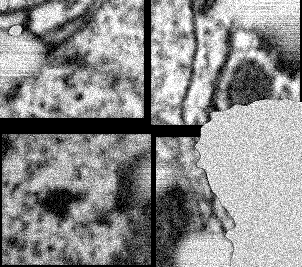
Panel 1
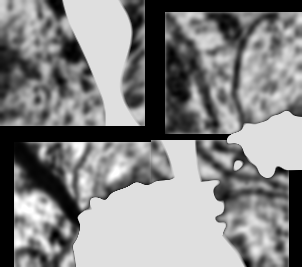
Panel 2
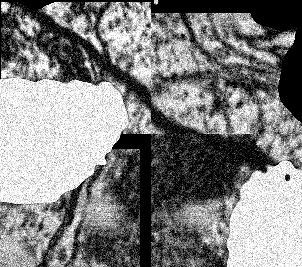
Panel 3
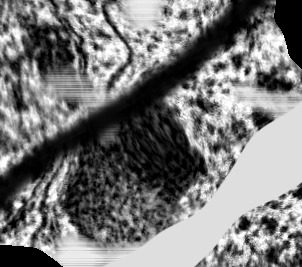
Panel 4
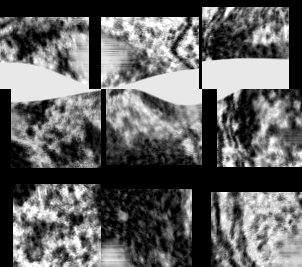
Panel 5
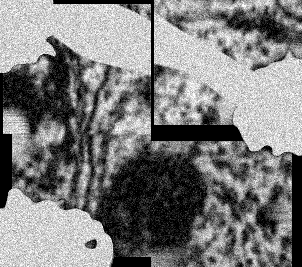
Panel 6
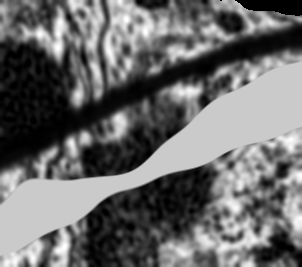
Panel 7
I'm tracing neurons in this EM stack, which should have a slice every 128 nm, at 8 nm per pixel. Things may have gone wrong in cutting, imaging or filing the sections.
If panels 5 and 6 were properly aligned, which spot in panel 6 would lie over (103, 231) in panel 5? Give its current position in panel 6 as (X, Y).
(169, 234)

